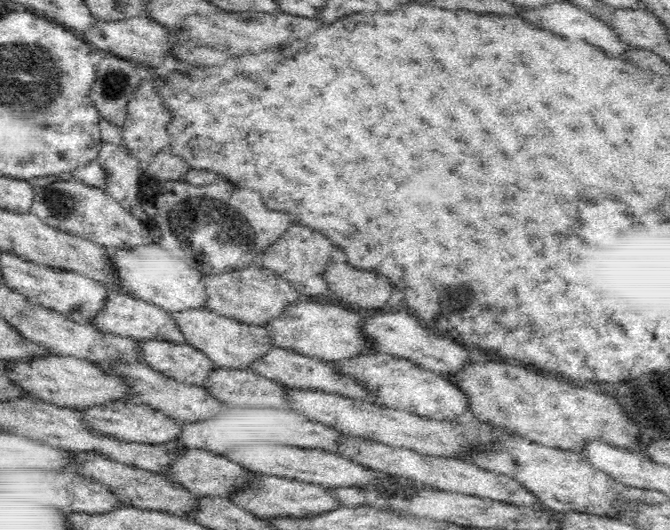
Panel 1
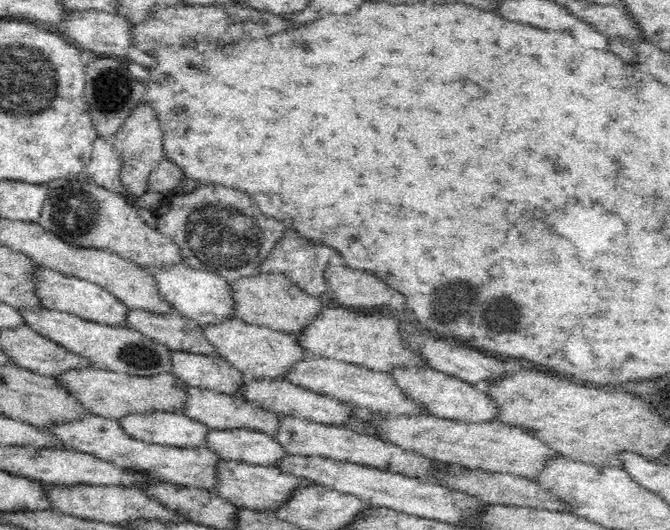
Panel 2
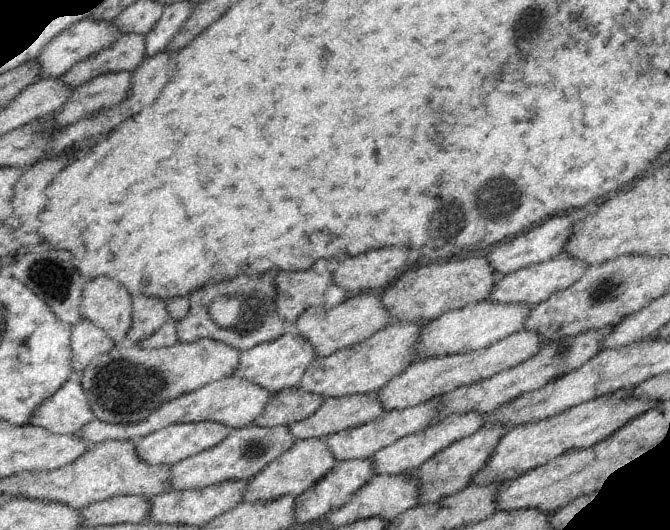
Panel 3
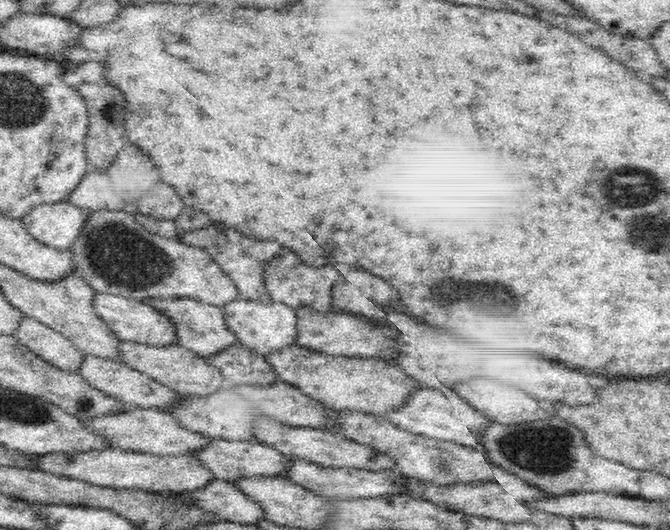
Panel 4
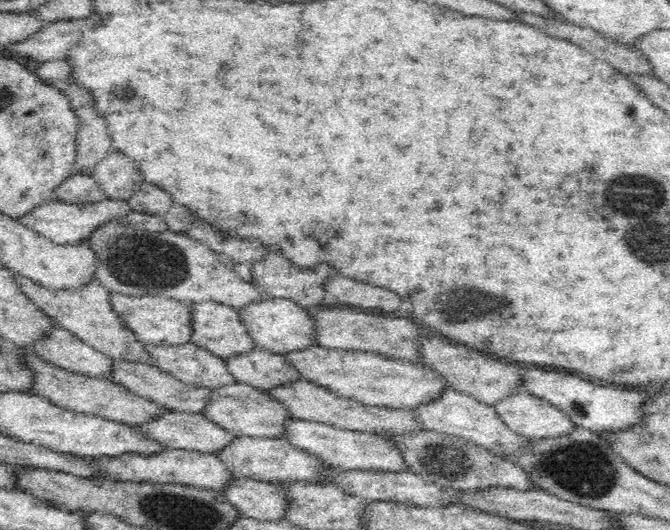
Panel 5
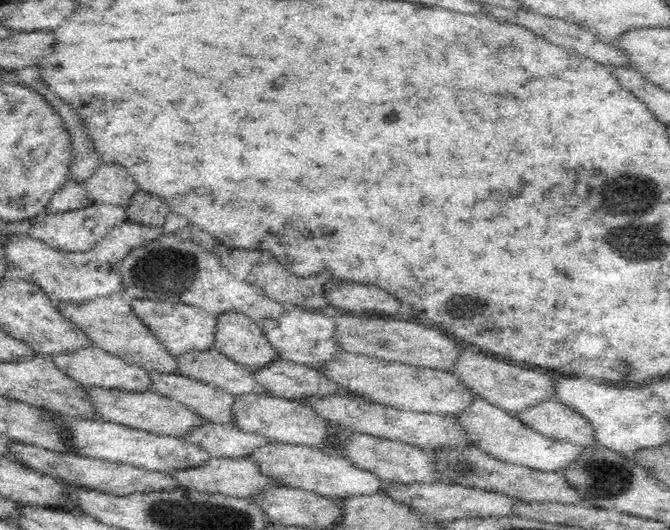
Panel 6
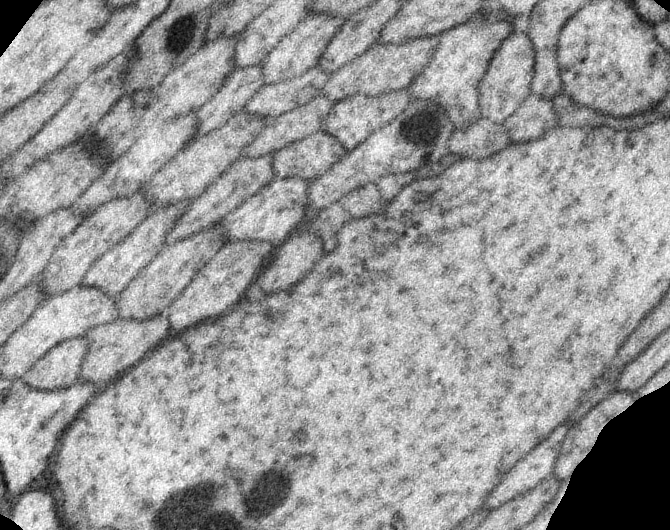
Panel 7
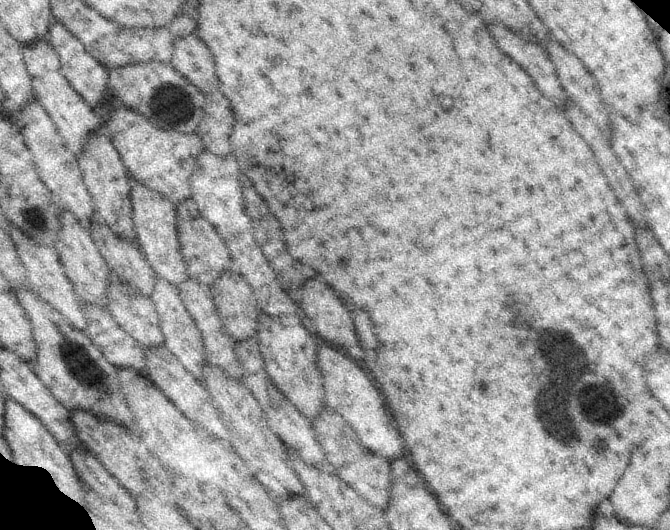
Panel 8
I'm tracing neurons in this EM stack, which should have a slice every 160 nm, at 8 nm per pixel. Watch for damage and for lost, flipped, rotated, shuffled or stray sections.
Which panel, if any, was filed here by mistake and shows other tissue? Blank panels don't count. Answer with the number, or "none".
none

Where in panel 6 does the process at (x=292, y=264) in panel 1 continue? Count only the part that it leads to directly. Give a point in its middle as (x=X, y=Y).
(x=281, y=285)

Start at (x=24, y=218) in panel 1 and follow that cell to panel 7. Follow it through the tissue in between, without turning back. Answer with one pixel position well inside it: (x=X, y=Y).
(x=305, y=159)

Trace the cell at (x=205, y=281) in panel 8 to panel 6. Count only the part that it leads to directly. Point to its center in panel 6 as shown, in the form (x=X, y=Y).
(x=185, y=329)

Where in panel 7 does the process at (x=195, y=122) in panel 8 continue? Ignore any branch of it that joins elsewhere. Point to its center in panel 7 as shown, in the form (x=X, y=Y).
(x=504, y=84)

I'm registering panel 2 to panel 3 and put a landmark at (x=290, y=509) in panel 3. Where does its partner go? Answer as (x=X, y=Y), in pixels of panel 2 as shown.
(x=147, y=427)

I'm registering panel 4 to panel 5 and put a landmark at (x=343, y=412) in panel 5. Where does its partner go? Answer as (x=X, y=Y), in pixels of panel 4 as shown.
(x=350, y=421)

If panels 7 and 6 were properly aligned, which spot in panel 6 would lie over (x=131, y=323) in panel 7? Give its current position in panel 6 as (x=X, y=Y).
(x=503, y=394)

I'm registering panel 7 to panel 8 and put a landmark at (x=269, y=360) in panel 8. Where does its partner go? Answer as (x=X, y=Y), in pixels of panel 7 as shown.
(x=236, y=206)

